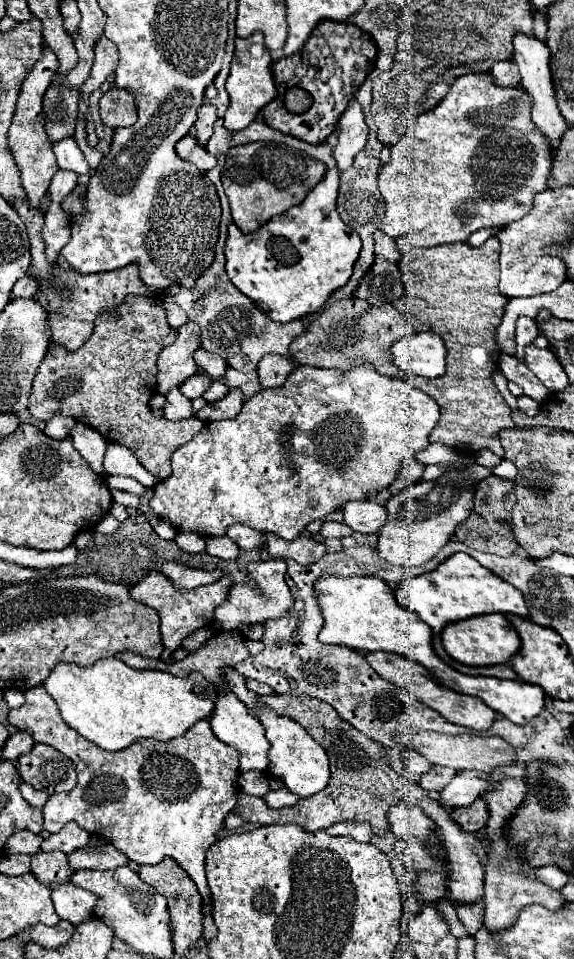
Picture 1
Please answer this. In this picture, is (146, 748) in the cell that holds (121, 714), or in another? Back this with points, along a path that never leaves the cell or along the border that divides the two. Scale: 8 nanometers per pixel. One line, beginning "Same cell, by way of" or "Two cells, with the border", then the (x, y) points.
Two cells, with the border (93, 743), (101, 749), (105, 749), (105, 751), (115, 752), (122, 751), (141, 739), (153, 738), (159, 741), (170, 741), (175, 737), (184, 735)

